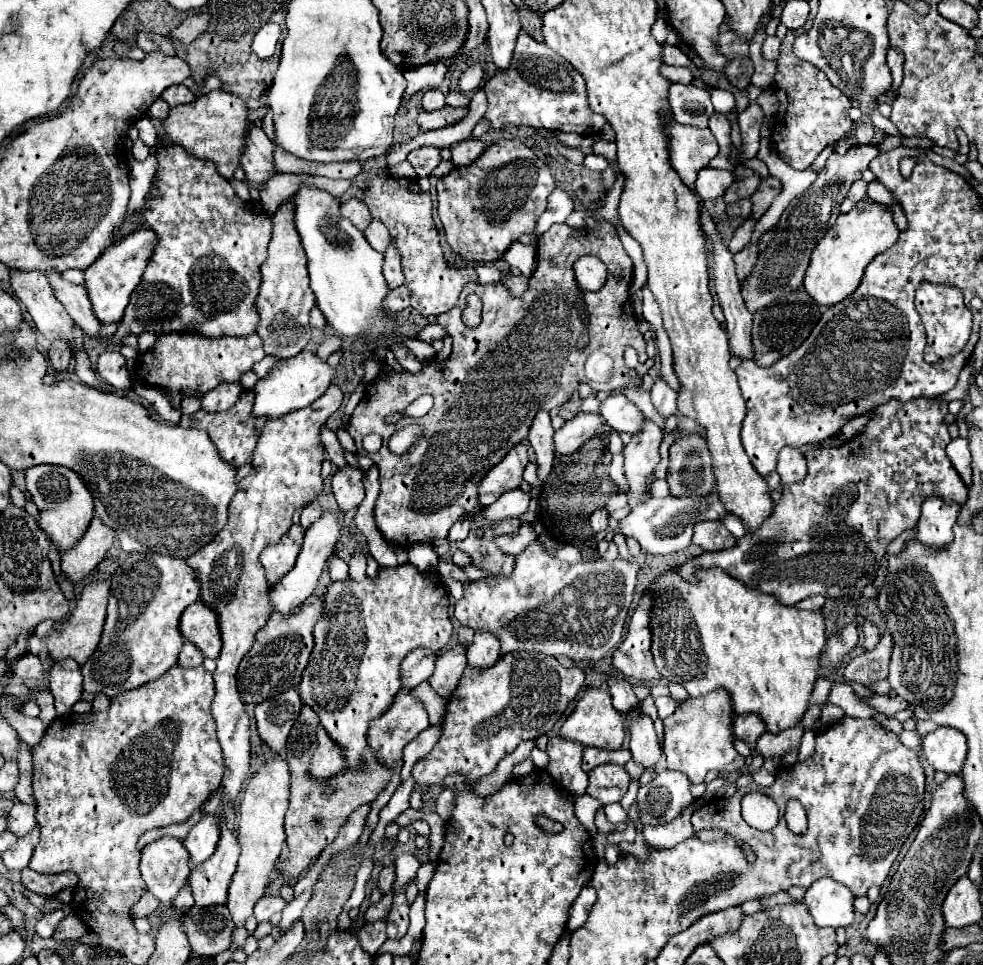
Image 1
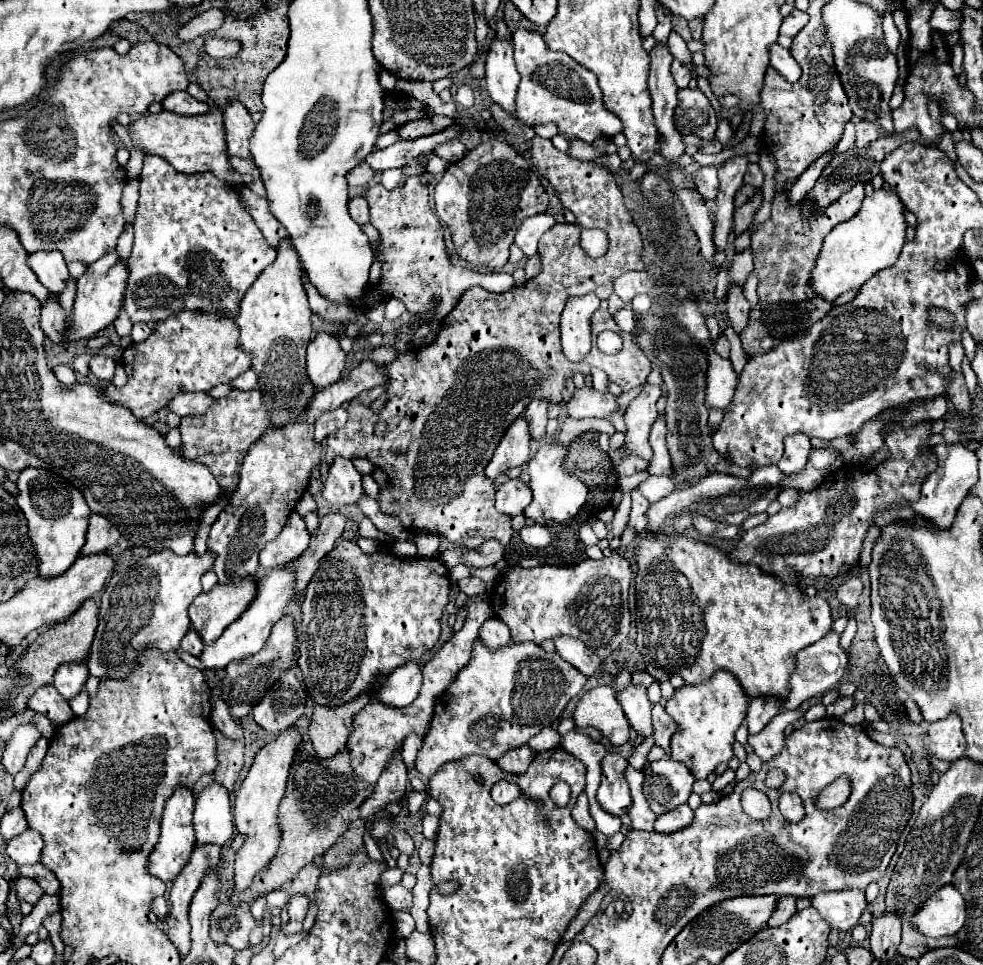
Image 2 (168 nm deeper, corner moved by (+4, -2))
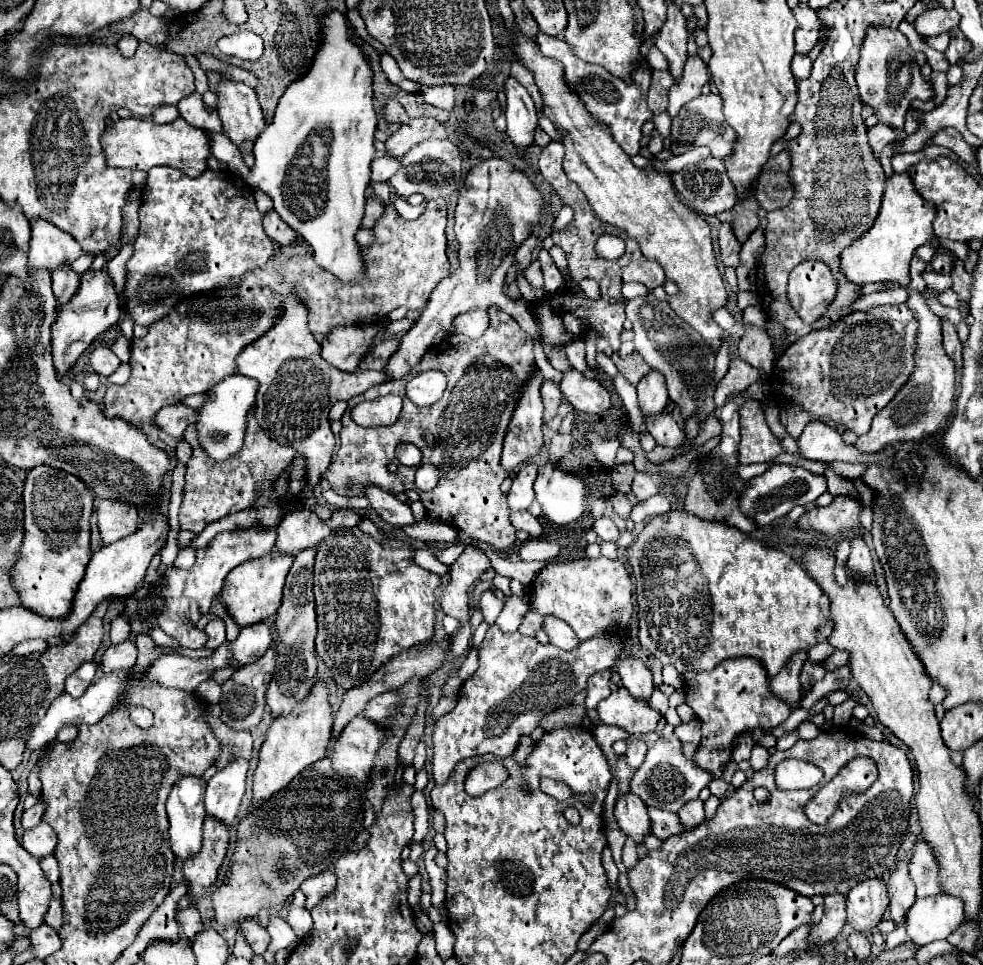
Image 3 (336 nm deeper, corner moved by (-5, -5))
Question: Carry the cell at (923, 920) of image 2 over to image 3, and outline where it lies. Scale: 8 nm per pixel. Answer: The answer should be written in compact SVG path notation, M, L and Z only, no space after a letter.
M941 893L935 897L917 899L915 905L909 909L905 929L917 945L925 945L931 941L947 939L963 923L963 901L959 897Z

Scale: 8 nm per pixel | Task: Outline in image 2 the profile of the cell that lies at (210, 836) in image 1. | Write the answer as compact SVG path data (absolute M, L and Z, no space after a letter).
M222 784L206 786L198 798L194 808L194 830L196 844L218 844L224 846L232 834L232 814L230 814L230 796Z

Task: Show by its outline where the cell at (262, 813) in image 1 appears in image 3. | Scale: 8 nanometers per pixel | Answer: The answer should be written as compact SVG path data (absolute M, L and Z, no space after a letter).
M315 683L309 697L297 705L293 715L277 717L271 723L253 775L253 807L261 807L267 799L285 789L299 771L325 757L325 749L331 739L331 725L333 717L327 701L327 687L323 683Z

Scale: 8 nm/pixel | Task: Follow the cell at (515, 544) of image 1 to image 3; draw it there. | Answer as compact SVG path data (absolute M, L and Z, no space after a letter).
M467 547L451 565L451 581L443 591L441 607L447 615L457 617L465 627L469 625L469 589L487 569L491 569L489 557L475 547Z

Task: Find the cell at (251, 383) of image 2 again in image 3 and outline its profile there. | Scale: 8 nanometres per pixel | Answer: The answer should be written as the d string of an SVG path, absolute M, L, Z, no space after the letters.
M231 375L229 379L223 379L221 383L217 383L217 387L211 387L207 391L207 401L197 415L197 433L201 439L201 447L205 447L205 451L213 459L225 461L229 455L241 449L243 435L245 435L245 417L251 405L255 403L257 387L259 387L257 379L253 377Z

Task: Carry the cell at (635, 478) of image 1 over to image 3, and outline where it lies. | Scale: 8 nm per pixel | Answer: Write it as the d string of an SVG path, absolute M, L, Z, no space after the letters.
M651 371L649 375L645 375L645 379L639 381L637 393L639 393L639 409L643 417L661 413L667 407L667 401L669 401L667 387L659 371Z

